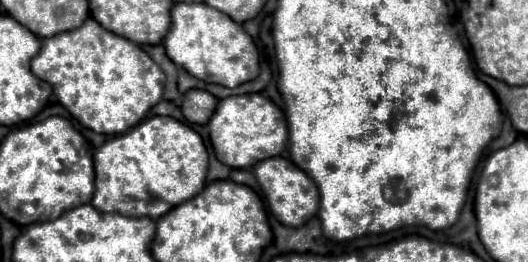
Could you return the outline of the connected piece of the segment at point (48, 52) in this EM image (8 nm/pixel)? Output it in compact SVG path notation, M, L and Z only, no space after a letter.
M92 17L86 19L84 25L78 29L44 39L40 53L32 59L32 73L54 87L58 101L70 111L74 119L78 119L84 127L106 135L122 133L140 123L146 113L162 99L166 83L162 69L150 59L150 55L146 55L140 45L100 27L100 23L96 23L96 19Z

